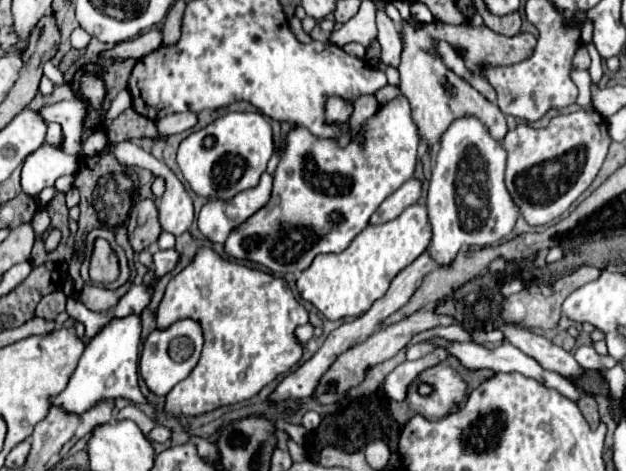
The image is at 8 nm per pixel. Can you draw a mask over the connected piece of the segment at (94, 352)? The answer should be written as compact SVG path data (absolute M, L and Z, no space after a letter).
M131 313L127 317L113 317L95 337L89 339L79 365L69 379L65 391L51 399L71 413L85 413L99 399L125 397L133 403L147 403L137 385L137 363L139 363L139 343L141 343L141 317Z

